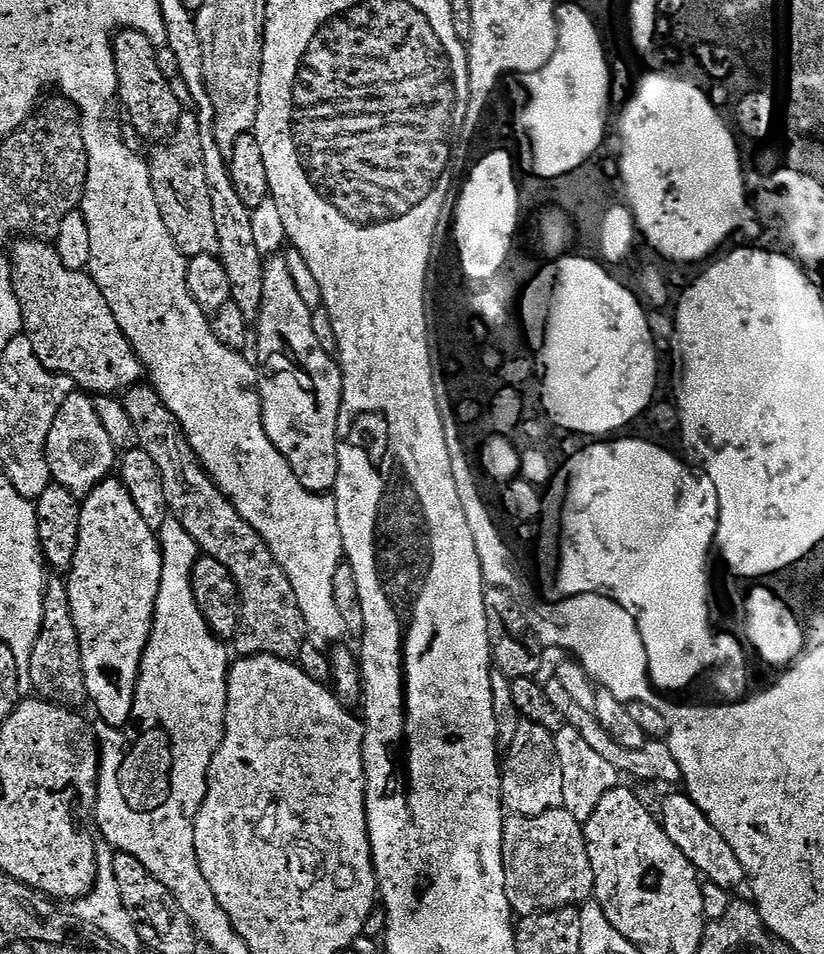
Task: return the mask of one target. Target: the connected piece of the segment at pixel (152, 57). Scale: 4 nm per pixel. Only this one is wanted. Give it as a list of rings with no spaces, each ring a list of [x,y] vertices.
[[[120,30],[115,33],[112,51],[116,53],[118,104],[124,107],[133,130],[148,140],[167,141],[167,136],[177,131],[182,113],[175,90],[160,69],[160,60],[156,57],[157,45],[140,32]]]

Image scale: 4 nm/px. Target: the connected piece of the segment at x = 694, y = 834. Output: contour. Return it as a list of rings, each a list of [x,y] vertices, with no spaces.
[[[680,792],[668,795],[662,804],[660,821],[664,832],[672,842],[685,854],[687,860],[706,880],[720,888],[734,888],[745,881],[744,867],[738,862],[737,856],[729,844],[721,836],[721,832],[710,822],[693,800]]]

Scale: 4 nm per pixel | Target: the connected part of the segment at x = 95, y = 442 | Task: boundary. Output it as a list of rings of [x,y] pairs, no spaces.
[[[76,390],[68,395],[58,410],[57,417],[54,418],[53,426],[50,428],[49,437],[46,438],[45,458],[49,464],[49,474],[51,479],[57,485],[64,487],[73,493],[77,498],[83,498],[88,493],[93,492],[103,480],[109,479],[108,472],[117,467],[118,452],[116,456],[116,448],[112,445],[112,436],[108,433],[106,425],[100,421],[100,416],[96,413],[96,408],[92,405],[93,397],[85,394],[83,391]]]

